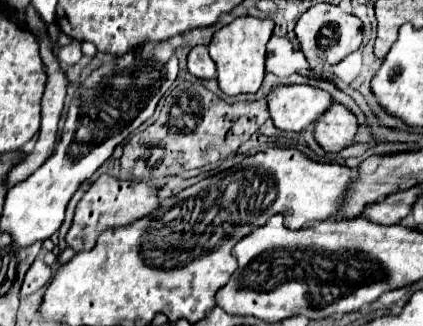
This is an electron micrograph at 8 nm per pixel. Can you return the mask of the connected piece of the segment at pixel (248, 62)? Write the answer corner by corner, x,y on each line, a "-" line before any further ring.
251,16
235,18
231,24
215,32
209,44
209,54
213,62
217,64
219,88
227,96
255,94
259,90
265,76
265,46
271,38
271,32
273,32
273,22
269,18
261,20
261,18
251,18

